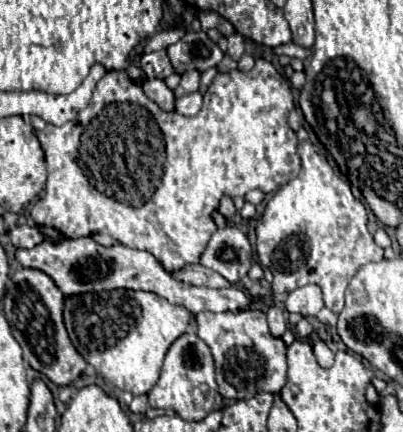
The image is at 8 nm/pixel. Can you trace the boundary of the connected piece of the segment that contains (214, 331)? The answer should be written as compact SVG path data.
M247 309L231 315L213 315L213 313L197 313L197 335L209 345L213 359L215 359L215 371L217 371L217 385L219 393L225 399L249 399L259 391L269 391L273 395L279 393L279 389L285 385L287 377L287 359L285 351L287 345L281 337L273 337L267 325L267 317L263 311L257 309Z

